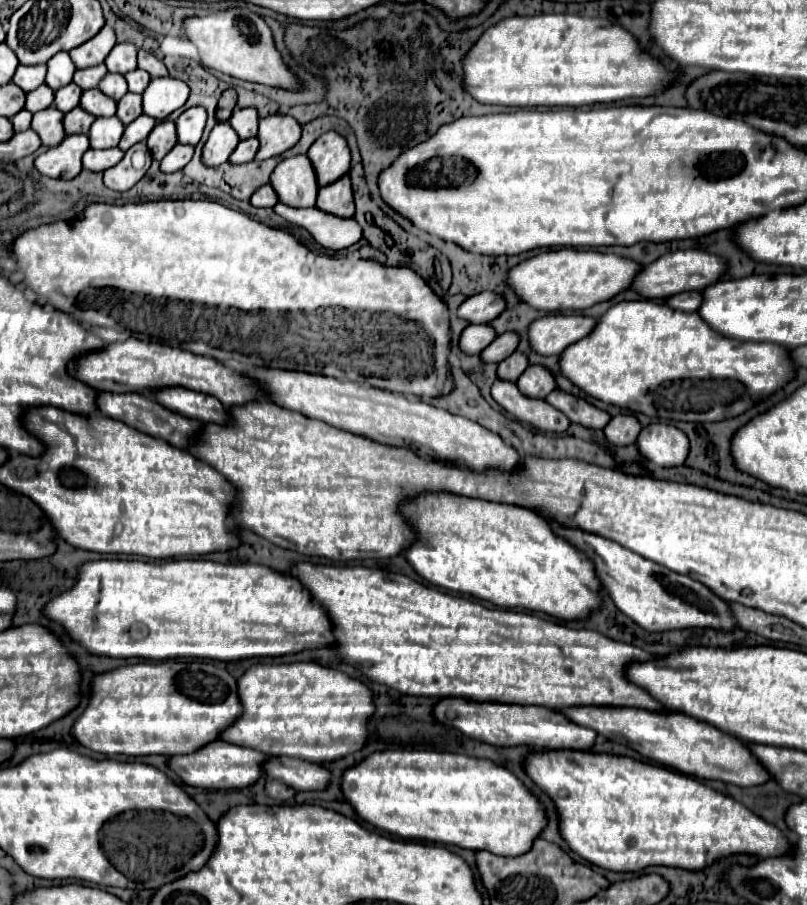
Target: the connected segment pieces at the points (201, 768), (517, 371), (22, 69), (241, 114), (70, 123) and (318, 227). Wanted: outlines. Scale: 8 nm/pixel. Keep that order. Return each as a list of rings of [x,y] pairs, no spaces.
[[[213,740],[213,742],[207,742],[205,746],[201,746],[199,750],[191,752],[191,754],[169,756],[167,768],[171,772],[175,772],[189,786],[209,788],[209,790],[243,788],[243,786],[253,784],[261,776],[261,762],[265,758],[267,756],[257,752],[257,750],[243,748],[243,746],[237,746],[237,744],[229,744],[229,742],[223,742],[223,740]]]
[[[513,352],[509,358],[499,362],[497,366],[497,378],[515,382],[523,372],[527,370],[527,356],[521,352]]]
[[[19,66],[13,82],[23,90],[23,92],[31,92],[35,88],[39,88],[45,82],[45,66]]]
[[[239,108],[233,112],[233,116],[229,118],[231,128],[239,134],[241,140],[253,138],[257,134],[257,126],[259,126],[259,118],[257,118],[257,110],[253,108]]]
[[[77,106],[75,110],[65,114],[65,120],[63,120],[65,134],[87,134],[93,120],[95,120],[95,116],[91,116],[89,112],[85,112],[83,108]]]
[[[285,204],[273,206],[283,220],[305,228],[315,242],[329,250],[343,250],[361,238],[361,226],[353,218],[335,218],[317,208],[289,208]]]

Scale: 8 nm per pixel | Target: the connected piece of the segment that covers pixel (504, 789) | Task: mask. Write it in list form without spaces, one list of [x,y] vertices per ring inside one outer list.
[[[383,750],[343,770],[341,790],[351,808],[369,824],[405,840],[429,840],[469,850],[489,850],[497,856],[527,852],[545,828],[545,812],[539,800],[503,766],[451,752],[433,750]]]

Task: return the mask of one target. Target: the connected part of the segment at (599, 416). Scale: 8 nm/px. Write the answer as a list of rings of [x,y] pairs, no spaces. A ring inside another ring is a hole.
[[[553,390],[547,398],[545,398],[547,404],[555,406],[557,410],[561,410],[563,414],[567,414],[567,418],[573,422],[573,424],[581,424],[585,428],[595,428],[595,430],[601,430],[605,428],[605,424],[611,420],[611,416],[603,410],[597,410],[593,408],[591,404],[587,404],[585,400],[581,398],[575,398],[571,394],[563,394],[563,392],[557,392]]]

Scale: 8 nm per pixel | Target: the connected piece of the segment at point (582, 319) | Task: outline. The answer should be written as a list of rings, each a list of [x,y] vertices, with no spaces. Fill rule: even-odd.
[[[579,314],[541,316],[529,324],[529,346],[531,350],[543,356],[559,354],[559,350],[587,336],[593,330],[593,326],[595,318]]]

